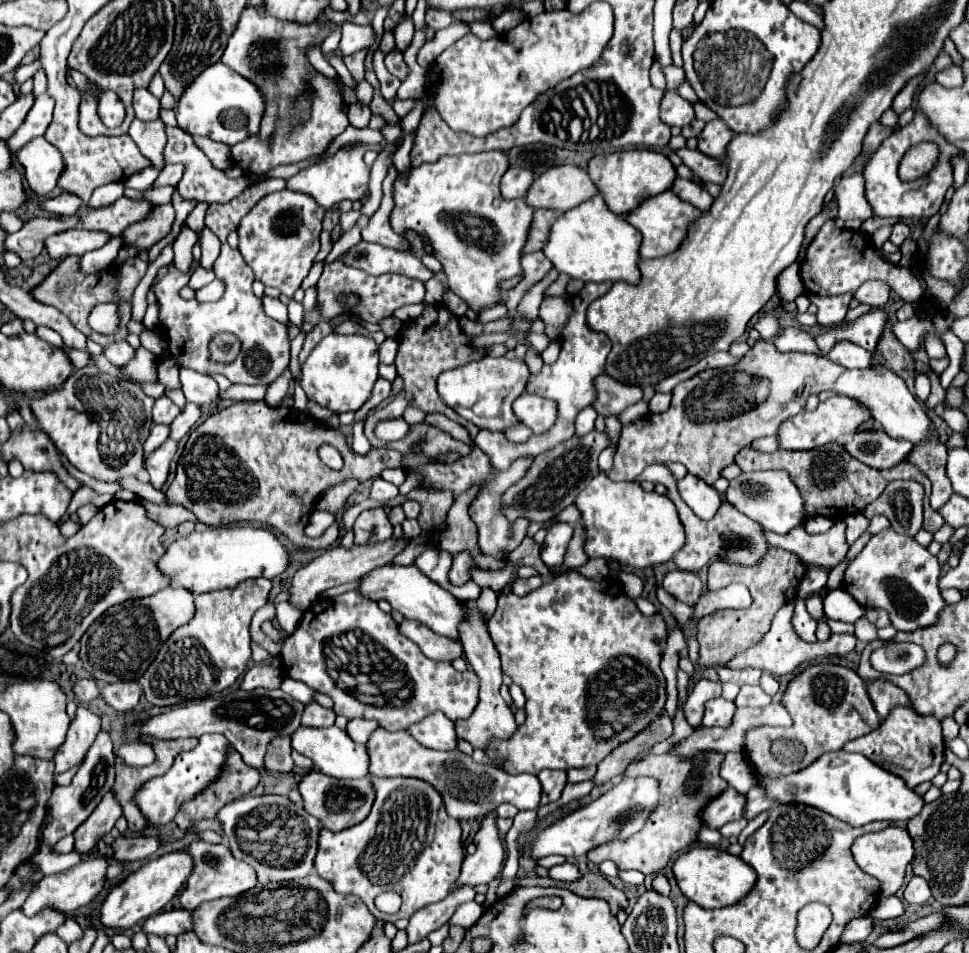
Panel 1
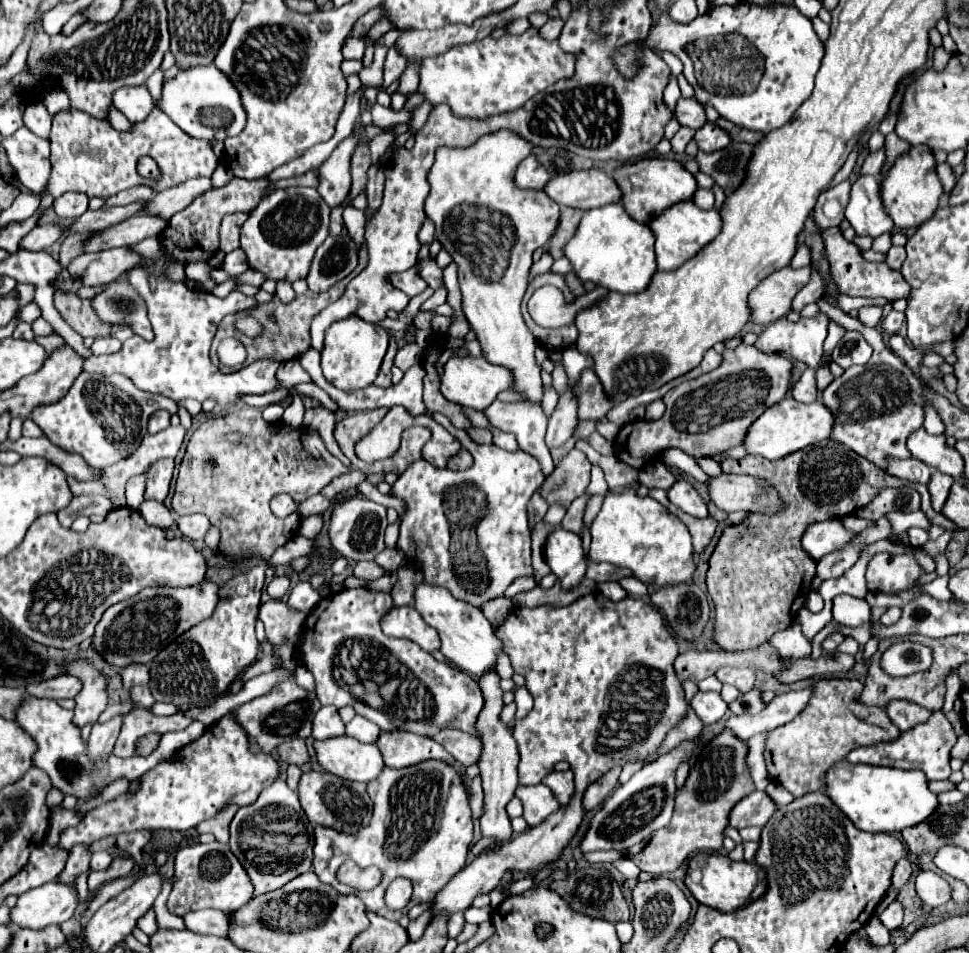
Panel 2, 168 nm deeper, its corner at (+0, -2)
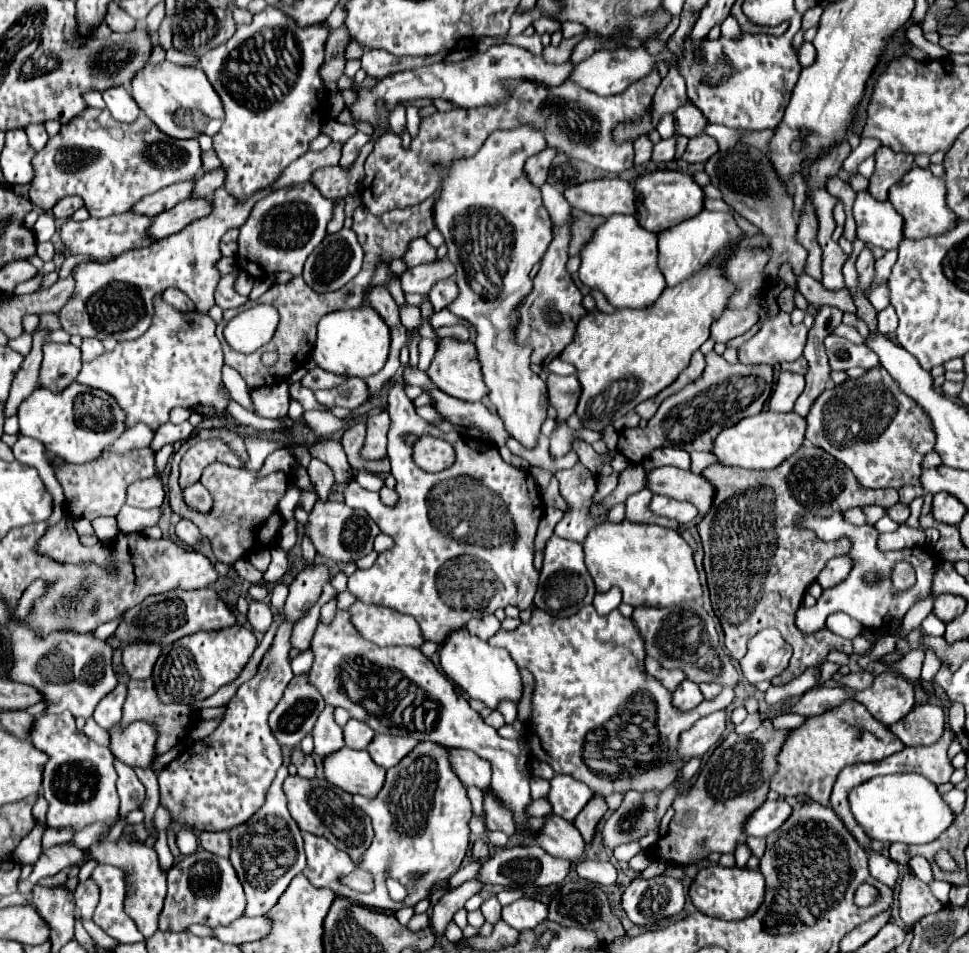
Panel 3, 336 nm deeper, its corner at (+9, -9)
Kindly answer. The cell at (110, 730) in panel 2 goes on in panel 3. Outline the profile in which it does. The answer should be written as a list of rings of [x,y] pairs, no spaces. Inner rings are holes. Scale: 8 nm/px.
[[[118,684],[106,698],[100,700],[100,704],[94,710],[94,720],[104,730],[112,730],[120,724],[122,718],[122,704],[126,698],[126,684]]]

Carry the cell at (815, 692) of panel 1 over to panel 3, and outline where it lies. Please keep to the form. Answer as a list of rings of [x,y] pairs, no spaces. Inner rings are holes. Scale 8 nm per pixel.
[[[846,700],[834,710],[806,718],[804,724],[800,724],[796,730],[788,734],[776,756],[778,770],[770,780],[770,790],[776,790],[784,796],[806,794],[812,800],[826,806],[830,804],[830,792],[842,766],[858,762],[878,762],[902,748],[904,744],[888,730],[888,727],[868,714],[866,706],[862,706],[856,700]]]

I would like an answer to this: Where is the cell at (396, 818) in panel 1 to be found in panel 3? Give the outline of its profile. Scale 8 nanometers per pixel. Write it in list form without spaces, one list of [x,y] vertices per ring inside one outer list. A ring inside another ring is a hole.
[[[434,742],[418,744],[398,766],[386,772],[386,780],[382,790],[374,798],[354,796],[356,806],[360,806],[372,820],[374,840],[368,850],[362,854],[362,860],[354,862],[348,852],[340,852],[334,844],[328,844],[322,836],[304,834],[308,864],[304,876],[312,886],[330,888],[336,896],[348,898],[356,904],[398,912],[400,908],[414,906],[418,900],[424,900],[432,894],[432,888],[448,880],[462,864],[468,852],[468,820],[472,816],[472,806],[466,796],[466,788],[460,778],[452,772],[446,748]],[[362,868],[374,876],[374,890],[370,894],[358,894],[338,882],[338,876],[350,874],[352,870]],[[416,876],[416,878],[414,878]],[[382,878],[396,878],[402,886],[406,886],[408,896],[404,902],[392,902],[388,898],[388,890]],[[384,900],[384,908],[382,908]]]

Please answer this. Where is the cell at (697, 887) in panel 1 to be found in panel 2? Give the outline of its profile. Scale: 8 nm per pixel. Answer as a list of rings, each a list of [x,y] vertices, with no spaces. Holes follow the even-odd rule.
[[[697,853],[689,861],[685,885],[699,903],[709,905],[723,913],[731,913],[731,911],[737,911],[739,907],[745,907],[747,903],[759,899],[767,891],[767,877],[765,877],[763,867],[759,867],[757,863],[747,863],[747,861],[737,863],[725,855]]]

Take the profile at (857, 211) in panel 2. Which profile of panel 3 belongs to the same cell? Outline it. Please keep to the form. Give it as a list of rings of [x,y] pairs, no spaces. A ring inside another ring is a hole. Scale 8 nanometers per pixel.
[[[866,190],[856,194],[852,214],[856,220],[856,236],[866,246],[880,246],[884,250],[898,248],[902,236],[902,218],[890,208],[890,202],[878,202]]]

